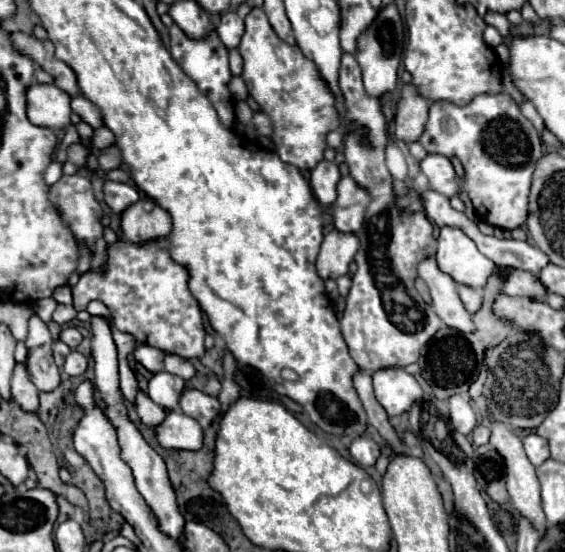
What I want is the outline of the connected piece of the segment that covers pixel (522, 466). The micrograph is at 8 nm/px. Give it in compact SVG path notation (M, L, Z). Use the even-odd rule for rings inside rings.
M493 422L491 424L491 444L497 448L497 452L505 458L505 464L507 464L507 492L509 492L509 498L511 498L511 504L515 506L515 510L527 518L531 522L531 526L545 534L547 530L547 522L545 522L545 512L541 510L541 488L539 488L539 482L537 482L537 474L535 474L535 466L529 462L529 458L525 456L525 450L523 450L523 444L521 444L521 438L517 434L513 434L509 430L509 426L501 424L501 422Z

